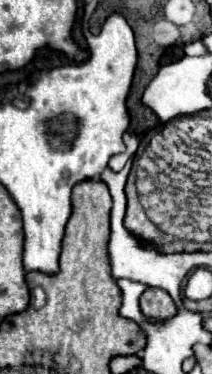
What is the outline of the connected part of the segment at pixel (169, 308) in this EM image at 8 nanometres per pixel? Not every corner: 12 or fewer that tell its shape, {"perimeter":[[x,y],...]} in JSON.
{"perimeter":[[146,288],[140,298],[150,318],[170,318],[176,306],[168,292]]}

